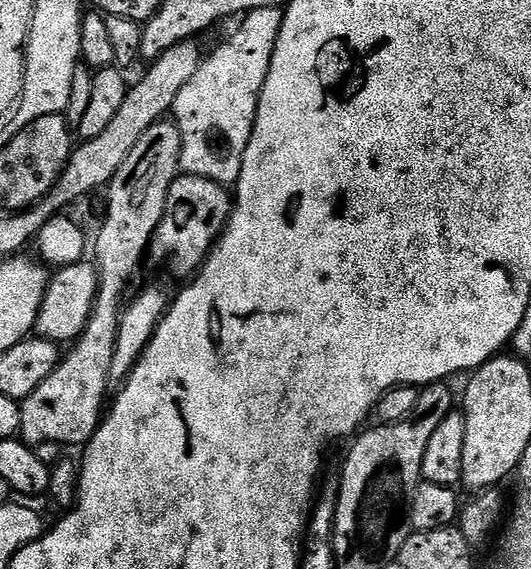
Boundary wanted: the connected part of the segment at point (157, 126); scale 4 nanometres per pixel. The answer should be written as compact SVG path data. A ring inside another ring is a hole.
M161 121L150 125L150 129L146 129L146 133L138 137L138 145L130 149L130 157L122 161L122 169L114 173L108 184L108 212L105 213L104 224L96 235L96 259L94 258L95 266L102 276L100 293L96 297L96 305L86 329L80 335L79 342L71 348L73 351L69 355L67 352L56 364L50 377L46 377L46 381L42 381L42 385L38 385L34 393L26 396L20 404L20 435L25 443L87 445L100 427L102 412L106 407L104 394L110 390L108 378L120 324L120 298L123 297L132 274L139 269L140 258L149 250L153 235L160 228L170 185L180 171L181 153L182 137L175 122Z

